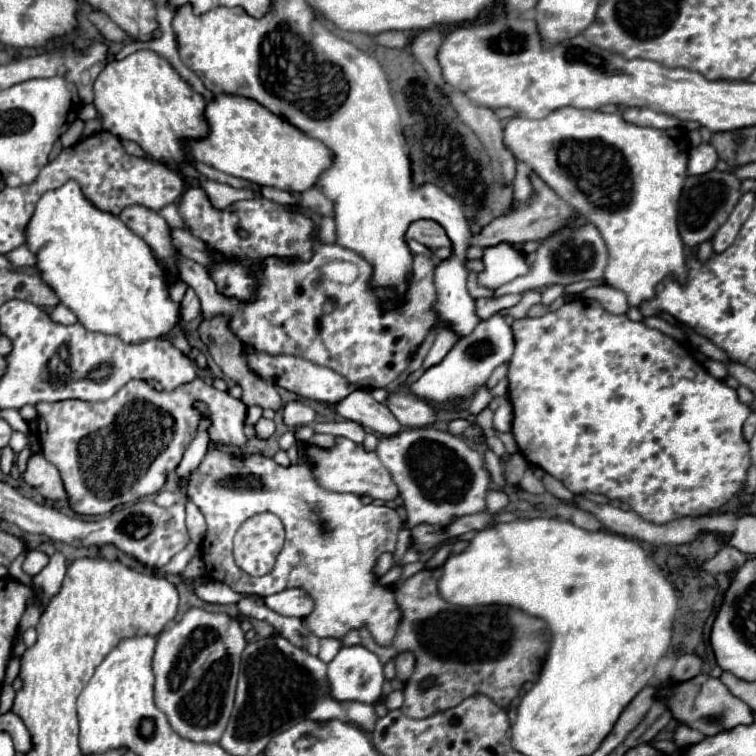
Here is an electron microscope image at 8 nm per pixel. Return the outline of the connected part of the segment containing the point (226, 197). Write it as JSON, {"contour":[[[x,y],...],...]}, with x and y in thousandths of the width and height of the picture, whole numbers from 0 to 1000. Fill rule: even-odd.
{"contour":[[[263,233],[263,243],[271,249],[271,254],[276,257],[279,262],[279,270],[290,278],[300,275],[303,270],[308,270],[313,262],[343,262],[345,257],[340,251],[335,251],[332,246],[327,249],[308,249],[308,246],[300,246],[300,243],[292,243],[292,241],[284,241],[284,238],[276,238],[271,233]]]}

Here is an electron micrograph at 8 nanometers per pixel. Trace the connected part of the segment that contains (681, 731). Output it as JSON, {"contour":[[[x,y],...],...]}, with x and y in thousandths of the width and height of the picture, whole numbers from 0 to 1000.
{"contour":[[[896,960],[896,968],[893,968],[893,979],[896,979],[896,987],[906,989],[906,987],[917,987],[922,981],[927,981],[933,974],[927,974],[927,968],[922,966],[914,966],[914,963],[906,963],[906,960]]]}

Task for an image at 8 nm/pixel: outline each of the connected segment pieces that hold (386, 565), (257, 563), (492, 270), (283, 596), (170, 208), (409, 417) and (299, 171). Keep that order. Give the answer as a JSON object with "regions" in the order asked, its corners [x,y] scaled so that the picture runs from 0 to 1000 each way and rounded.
{"regions":[[[[509,730],[509,733],[504,733],[501,738],[499,738],[499,746],[493,749],[493,762],[507,762],[515,751],[520,749],[520,741],[517,741],[517,733],[515,730]]],[[[337,680],[329,688],[319,693],[319,698],[311,706],[311,743],[319,754],[324,754],[332,762],[348,762],[351,757],[358,757],[366,738],[366,730],[374,725],[374,693],[364,690],[364,680]]],[[[676,323],[642,328],[639,349],[642,357],[634,362],[634,376],[644,381],[660,381],[700,357],[700,352],[694,349],[694,336]]],[[[381,778],[377,783],[351,791],[351,799],[372,815],[390,815],[390,817],[409,815],[414,807],[414,791],[401,779],[389,779],[394,778]]],[[[226,270],[210,279],[210,283],[221,292],[221,295],[230,302],[242,302],[242,290],[237,286],[235,278],[231,276],[233,270]]],[[[515,519],[509,534],[533,566],[560,566],[575,556],[575,545],[570,542],[570,537],[544,521]]],[[[287,124],[282,132],[274,135],[269,153],[276,164],[276,177],[271,183],[247,185],[245,196],[258,212],[271,214],[274,220],[282,220],[284,225],[292,225],[298,230],[329,238],[343,246],[361,246],[382,254],[403,254],[419,243],[419,233],[438,217],[438,201],[430,196],[430,190],[403,180],[396,169],[388,169],[388,164],[364,153],[361,148],[356,148],[351,140],[340,138],[332,130]]]]}

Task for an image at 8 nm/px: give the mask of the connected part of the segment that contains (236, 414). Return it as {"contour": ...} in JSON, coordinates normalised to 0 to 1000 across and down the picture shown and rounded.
{"contour":[[[266,500],[229,519],[208,519],[189,503],[173,503],[139,532],[83,529],[75,534],[49,534],[54,601],[78,619],[94,675],[120,683],[142,680],[157,667],[181,664],[187,656],[197,653],[200,643],[210,643],[210,638],[197,638],[197,627],[202,627],[202,622],[210,627],[221,624],[221,611],[205,611],[216,603],[231,603],[234,622],[250,582],[255,582],[255,571],[261,571],[261,556],[266,553],[255,545],[255,529],[266,529],[276,537],[282,556],[276,574],[282,587],[319,593],[327,585],[321,574],[324,532],[308,526],[303,519],[284,516]]]}

